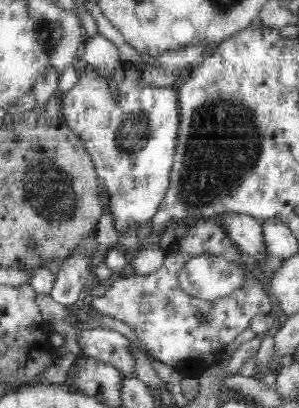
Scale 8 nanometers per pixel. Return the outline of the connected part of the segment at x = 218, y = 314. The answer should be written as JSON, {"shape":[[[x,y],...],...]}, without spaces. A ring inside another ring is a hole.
{"shape":[[[213,219],[198,223],[195,227],[191,227],[187,231],[187,234],[182,239],[169,239],[171,243],[165,243],[167,239],[164,240],[166,254],[159,269],[145,275],[123,275],[120,279],[113,281],[109,285],[103,297],[89,298],[92,301],[92,306],[99,315],[108,315],[109,317],[126,322],[135,331],[137,339],[152,351],[152,355],[157,360],[171,365],[177,373],[183,374],[186,377],[198,378],[213,363],[217,362],[217,359],[224,353],[225,347],[237,335],[243,333],[249,327],[249,321],[255,315],[261,315],[261,313],[272,315],[273,301],[271,301],[268,291],[265,291],[265,287],[262,286],[259,277],[255,273],[252,273],[254,268],[250,265],[246,256],[244,256],[238,245],[228,236],[228,231],[217,227],[217,225],[213,225]],[[201,254],[218,255],[227,260],[233,260],[233,263],[237,263],[238,267],[241,267],[242,271],[245,271],[246,275],[249,275],[249,281],[243,282],[243,285],[238,287],[233,294],[225,298],[218,298],[216,301],[199,300],[185,294],[185,291],[181,290],[181,286],[179,286],[177,276],[179,276],[184,265],[192,257]],[[198,313],[203,314],[203,321],[197,321],[196,315]]]}

